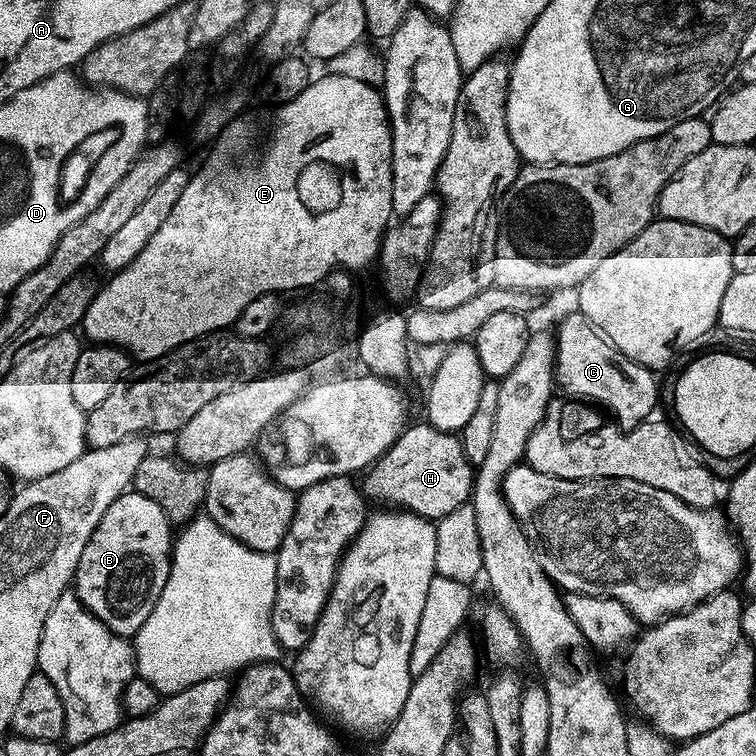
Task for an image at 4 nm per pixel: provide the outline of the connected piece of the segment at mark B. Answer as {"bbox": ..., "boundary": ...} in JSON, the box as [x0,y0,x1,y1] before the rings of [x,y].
{"bbox":[74,492,174,637],"boundary":[[[125,492],[106,510],[90,542],[86,542],[86,550],[82,550],[74,577],[76,599],[113,634],[135,637],[166,586],[173,543],[174,528],[162,506],[141,492]]]}

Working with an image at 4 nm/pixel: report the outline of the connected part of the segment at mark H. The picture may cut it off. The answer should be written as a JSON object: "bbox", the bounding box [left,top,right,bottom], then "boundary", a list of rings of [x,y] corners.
{"bbox":[362,422,474,522],"boundary":[[[421,422],[417,428],[406,428],[396,444],[372,465],[364,478],[362,491],[369,501],[377,500],[380,506],[391,506],[435,522],[469,503],[474,468],[468,463],[459,439]]]}

